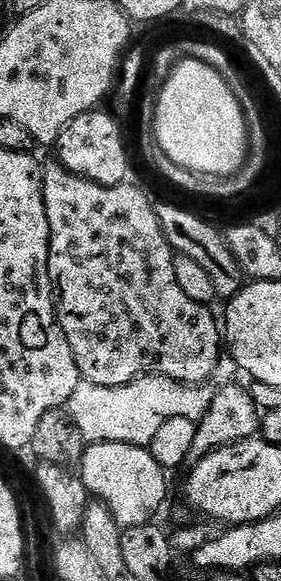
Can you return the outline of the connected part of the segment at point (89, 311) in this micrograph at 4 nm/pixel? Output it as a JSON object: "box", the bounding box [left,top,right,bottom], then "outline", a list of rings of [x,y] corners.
{"box":[43,160,221,388],"outline":[[[51,160],[43,166],[43,199],[45,200],[45,216],[49,220],[49,276],[55,291],[55,314],[59,317],[59,326],[65,332],[65,340],[69,340],[69,348],[73,352],[73,360],[77,364],[82,381],[101,384],[109,388],[117,388],[129,384],[144,374],[165,376],[169,380],[177,380],[186,386],[207,384],[215,377],[215,369],[221,353],[221,326],[215,323],[208,307],[197,300],[189,300],[185,292],[177,284],[177,275],[173,272],[175,251],[169,240],[165,240],[165,232],[161,228],[161,220],[155,211],[156,203],[139,186],[131,186],[130,181],[119,186],[102,186],[88,178],[69,173],[59,161]]]}

